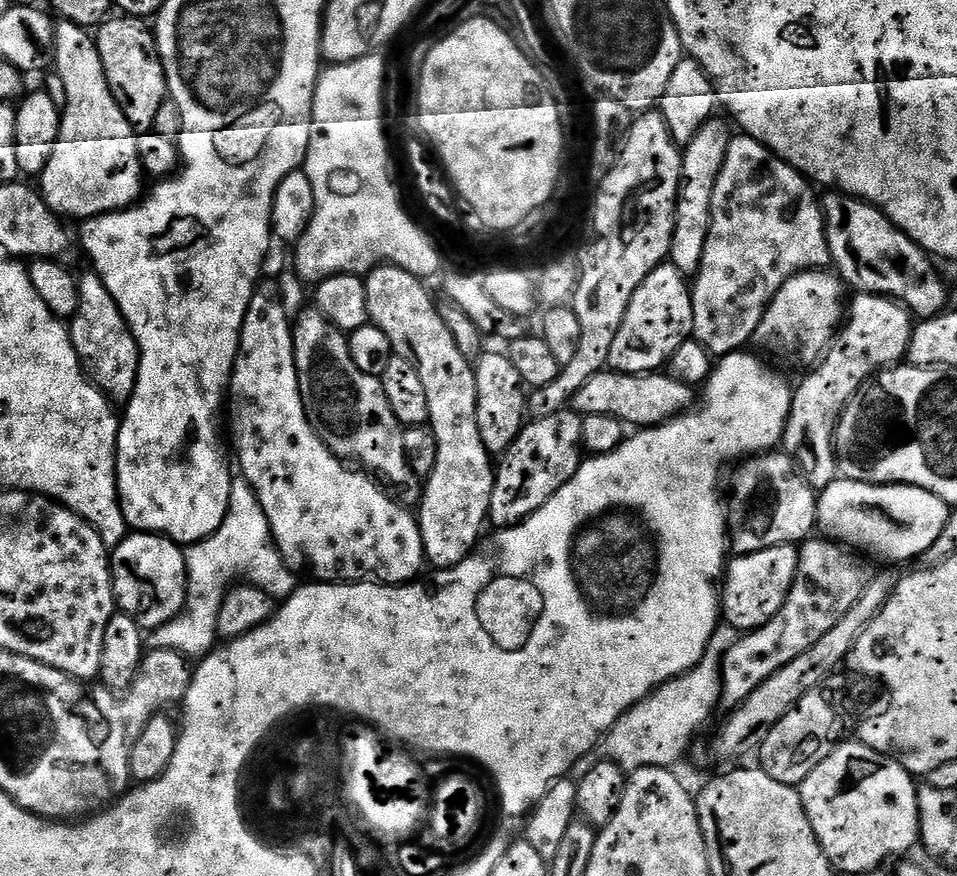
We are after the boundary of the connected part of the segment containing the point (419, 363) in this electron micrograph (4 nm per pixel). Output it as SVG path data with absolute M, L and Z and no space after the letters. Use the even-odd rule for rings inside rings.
M382 264L378 268L372 269L367 273L364 285L366 286L366 302L368 303L368 318L369 321L390 340L395 355L406 358L418 370L419 376L422 378L422 390L426 390L426 402L428 403L428 418L432 432L436 436L438 442L438 462L434 466L434 474L430 474L426 478L428 484L424 488L424 497L420 500L420 512L418 508L418 519L420 521L420 533L422 534L422 542L424 543L424 558L425 561L433 569L443 570L446 568L453 568L462 563L466 557L471 556L474 549L479 545L482 539L484 524L486 528L486 521L488 520L488 511L490 510L490 498L494 490L494 482L496 481L496 474L494 471L493 457L486 450L486 446L482 446L482 434L478 434L478 418L476 417L476 374L473 365L470 363L469 357L462 354L462 350L458 350L458 342L454 342L454 334L450 334L450 330L446 330L446 322L442 322L440 317L440 310L437 301L432 301L430 293L424 289L425 281L421 277L410 274L401 268L395 268L393 264Z

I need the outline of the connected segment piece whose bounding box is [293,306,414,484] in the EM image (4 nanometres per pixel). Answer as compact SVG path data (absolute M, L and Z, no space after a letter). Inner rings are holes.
M308 306L308 307L305 307L305 309L301 311L295 319L295 322L293 325L293 340L295 342L295 368L296 368L296 373L298 374L298 382L300 383L300 393L302 394L302 402L304 403L304 409L306 410L306 414L308 415L308 421L310 422L310 426L314 426L314 430L322 438L322 442L325 444L325 446L328 447L329 450L331 450L331 452L334 453L334 455L337 458L339 458L339 460L343 460L345 462L351 462L353 465L359 466L361 469L367 470L369 473L375 474L377 477L379 477L381 481L389 480L389 482L392 484L408 484L410 482L413 483L414 477L412 475L412 471L410 470L410 462L406 458L406 450L402 446L402 438L404 437L404 428L399 424L398 421L396 421L395 416L392 415L392 411L390 410L390 402L386 398L386 394L384 393L383 386L380 384L380 377L371 376L370 374L366 374L362 372L362 370L360 370L358 366L356 366L353 358L351 358L350 344L349 344L349 339L347 338L347 335L343 333L342 331L340 331L339 328L336 328L335 326L333 326L333 324L330 323L327 319L325 319L325 317L321 315L321 313L317 311L315 307ZM371 420L372 420L372 448L368 448L368 423L370 423Z

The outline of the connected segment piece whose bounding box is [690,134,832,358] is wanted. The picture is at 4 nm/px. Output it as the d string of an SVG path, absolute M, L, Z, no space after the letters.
M747 134L733 135L726 162L718 174L712 199L712 225L702 254L702 266L691 281L694 326L692 336L713 357L739 352L755 337L778 290L799 272L824 270L832 264L824 229L824 209L807 176L778 159L764 144Z

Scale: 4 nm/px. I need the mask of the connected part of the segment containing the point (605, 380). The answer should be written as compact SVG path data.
M605 370L594 374L594 378L583 384L582 390L574 394L570 408L581 417L606 414L610 418L618 418L625 426L632 427L633 424L633 429L643 430L684 415L693 407L692 392L693 385L678 382L678 378L663 371L626 374Z

